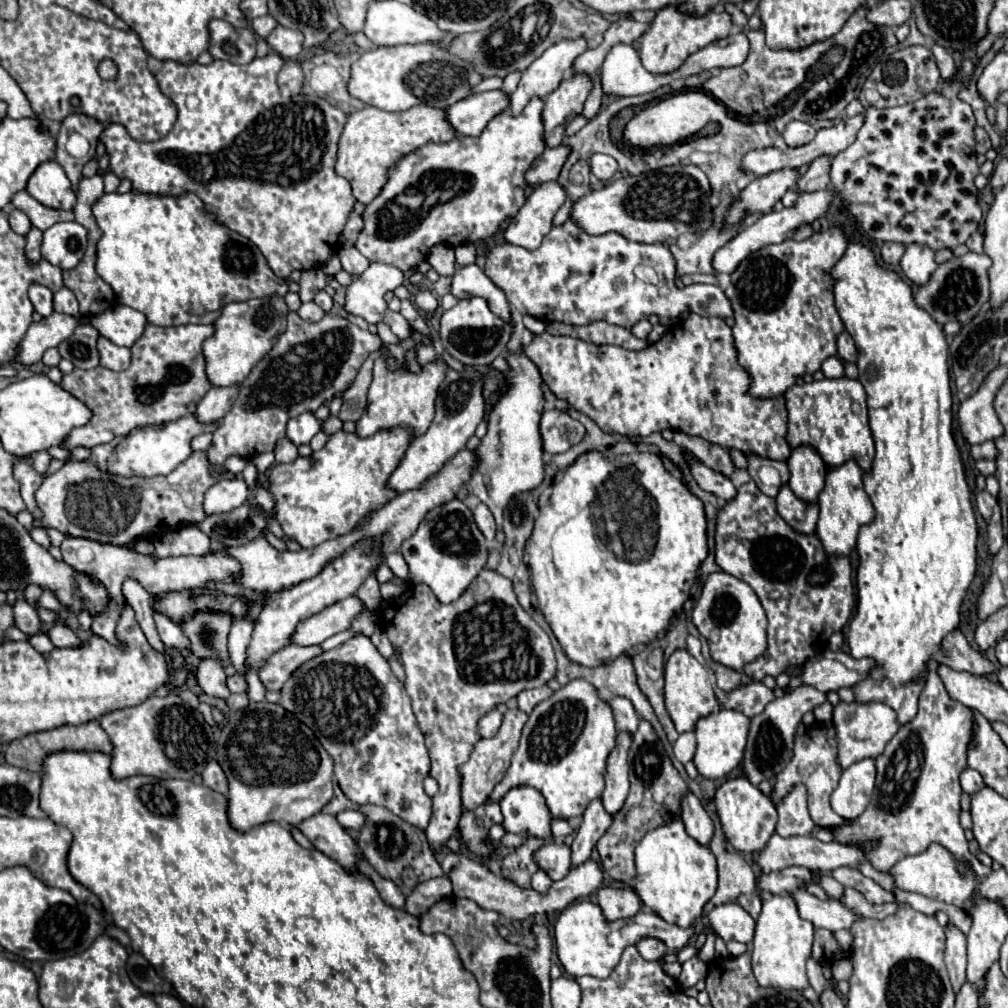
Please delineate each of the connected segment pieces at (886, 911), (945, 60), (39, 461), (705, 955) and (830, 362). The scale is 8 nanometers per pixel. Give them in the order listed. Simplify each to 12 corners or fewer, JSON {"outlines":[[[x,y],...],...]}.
{"outlines":[[[844,888],[840,902],[864,918],[886,918],[898,904],[870,904],[858,890]],[[930,44],[942,80],[948,82],[956,64],[940,44]],[[34,452],[34,470],[46,474],[52,456],[44,452]],[[714,932],[708,934],[706,944],[698,952],[704,962],[714,960]],[[830,356],[822,362],[826,378],[844,374],[842,360]]]}

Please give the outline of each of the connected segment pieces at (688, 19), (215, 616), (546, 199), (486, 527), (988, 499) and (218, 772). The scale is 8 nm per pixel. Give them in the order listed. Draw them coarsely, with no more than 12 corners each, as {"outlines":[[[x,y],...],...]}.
{"outlines":[[[678,6],[656,12],[640,36],[648,72],[672,72],[692,52],[726,38],[728,12]],[[198,610],[180,622],[198,660],[216,660],[226,676],[232,614]],[[556,180],[536,186],[504,238],[536,250],[566,202]],[[486,504],[474,508],[474,520],[486,540],[496,538],[496,520]],[[986,490],[976,492],[976,508],[988,520],[996,498]],[[216,760],[202,772],[204,786],[228,794],[226,774]]]}

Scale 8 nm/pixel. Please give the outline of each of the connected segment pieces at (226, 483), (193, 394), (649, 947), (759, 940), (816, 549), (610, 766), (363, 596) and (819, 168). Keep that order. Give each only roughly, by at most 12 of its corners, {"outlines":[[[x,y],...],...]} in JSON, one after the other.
{"outlines":[[[238,476],[216,482],[204,496],[208,514],[230,512],[250,498]],[[148,324],[128,370],[74,368],[94,448],[196,412],[212,324]],[[642,938],[636,948],[644,960],[662,960],[666,944]],[[792,896],[762,902],[752,972],[762,988],[808,988],[814,926]],[[754,482],[718,512],[716,562],[758,594],[752,680],[802,666],[856,606],[848,556]],[[618,732],[608,756],[604,808],[616,814],[628,796],[630,732]],[[376,572],[358,588],[356,596],[372,612],[380,602],[380,584]],[[832,156],[816,158],[800,176],[802,192],[830,186]]]}

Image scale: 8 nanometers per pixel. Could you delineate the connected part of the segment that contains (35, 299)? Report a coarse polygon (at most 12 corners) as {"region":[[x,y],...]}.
{"region":[[32,284],[28,290],[34,310],[44,318],[54,312],[52,292]]}

